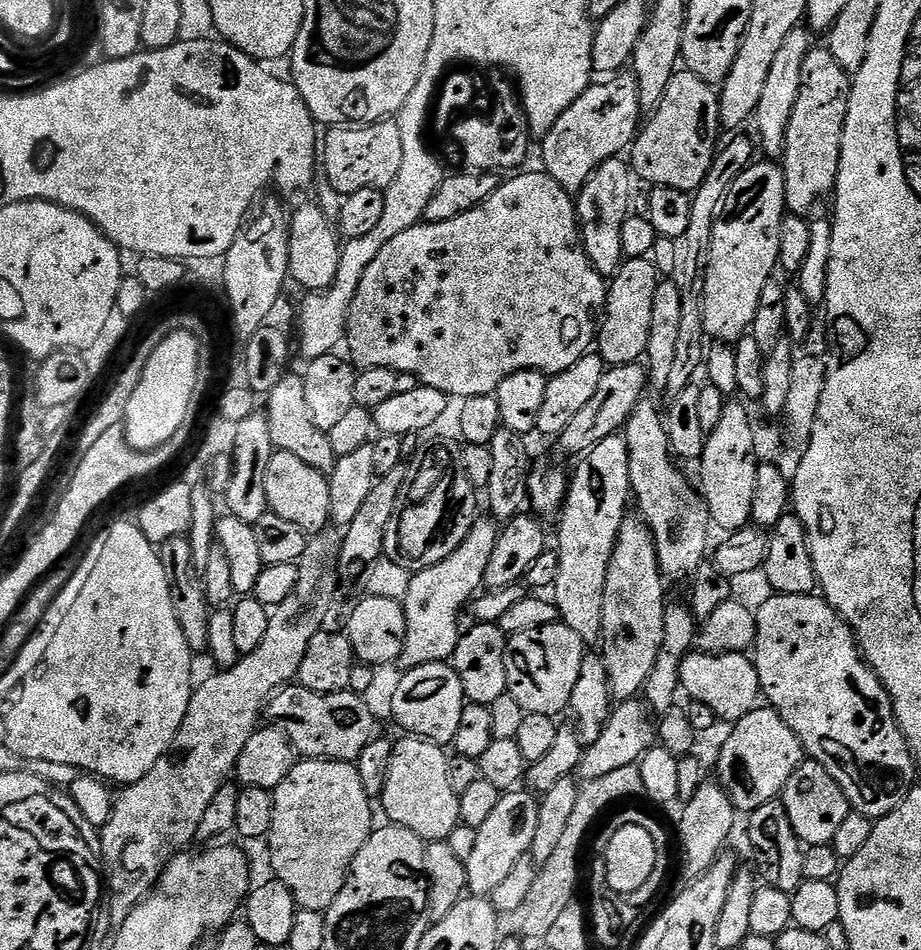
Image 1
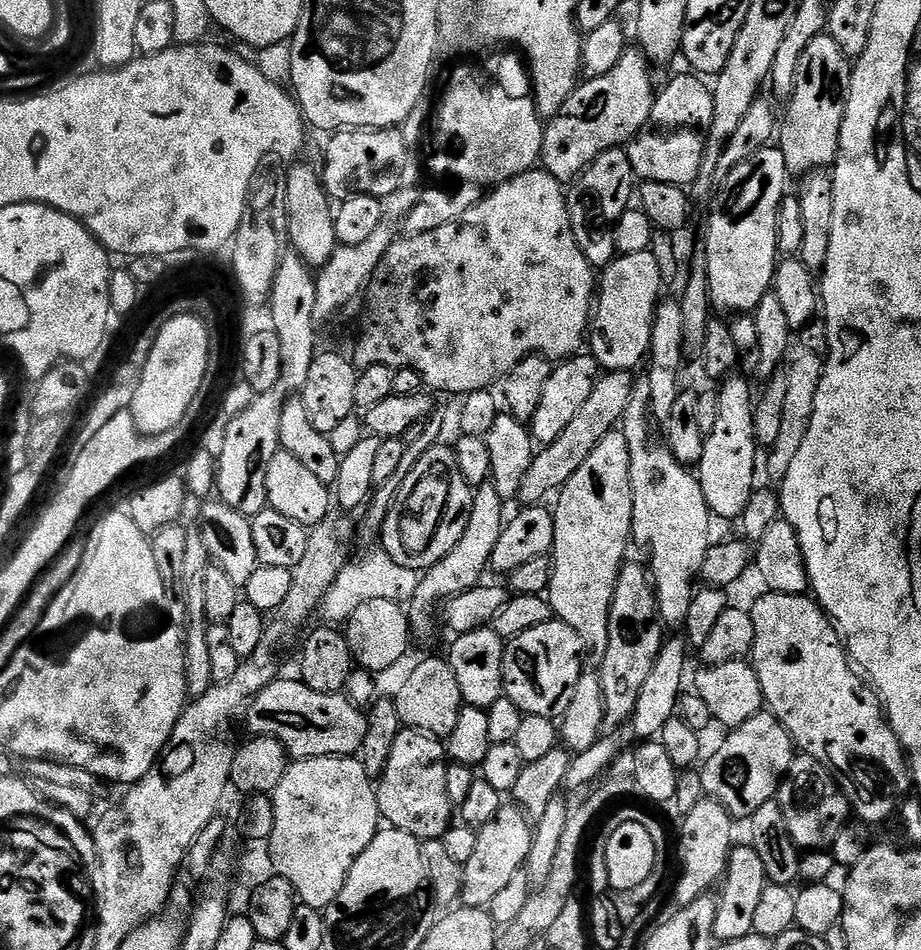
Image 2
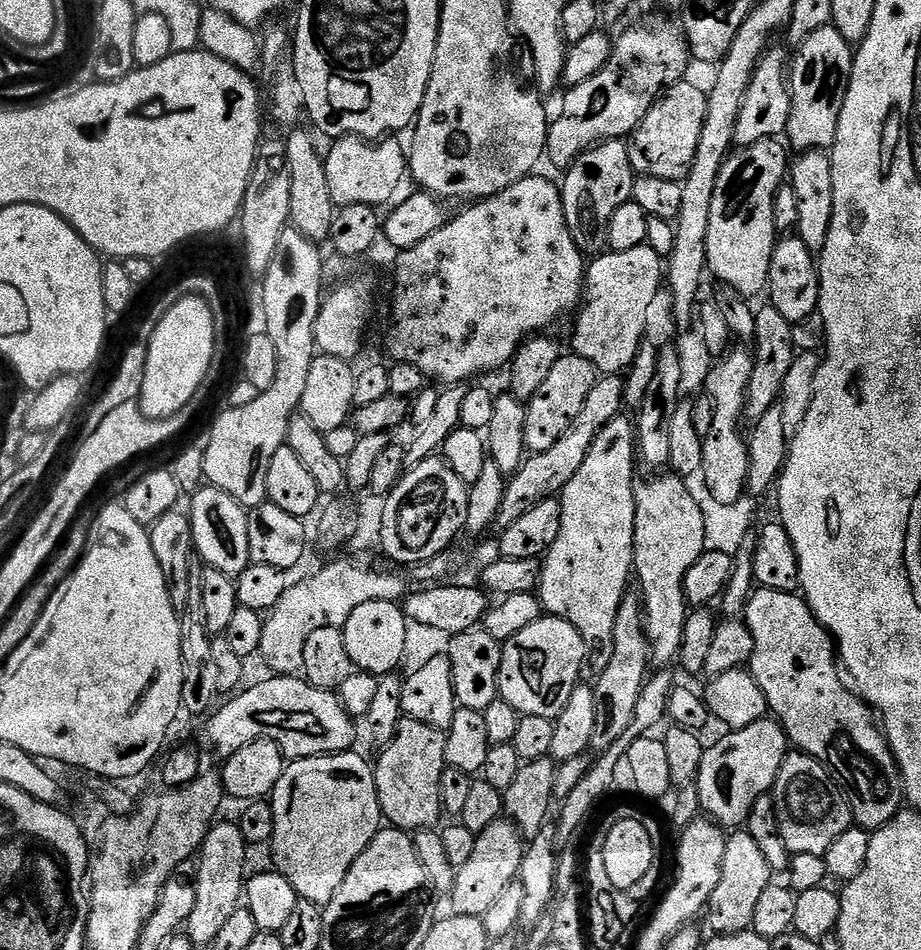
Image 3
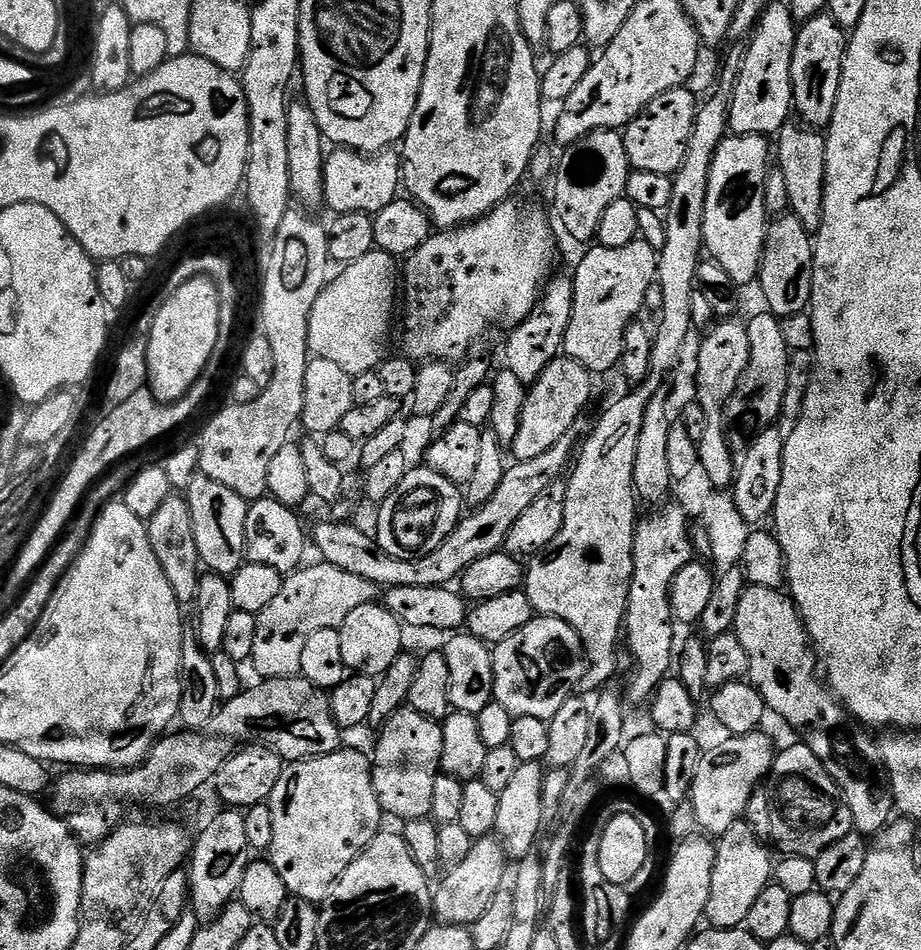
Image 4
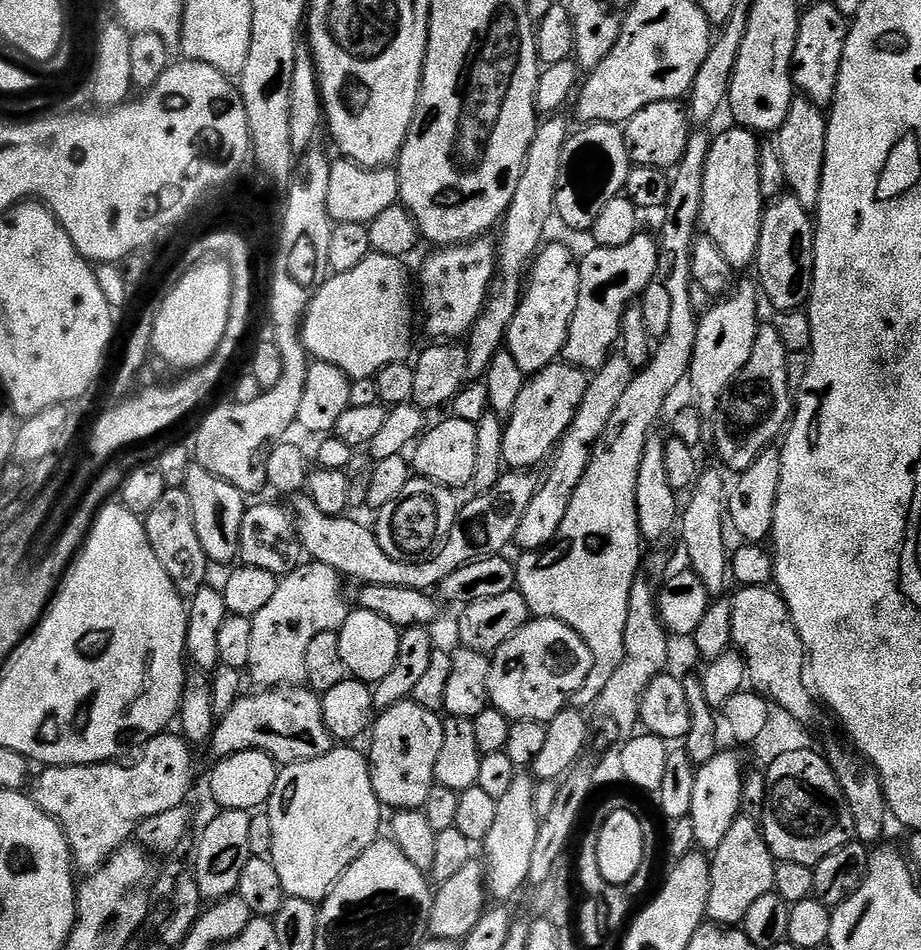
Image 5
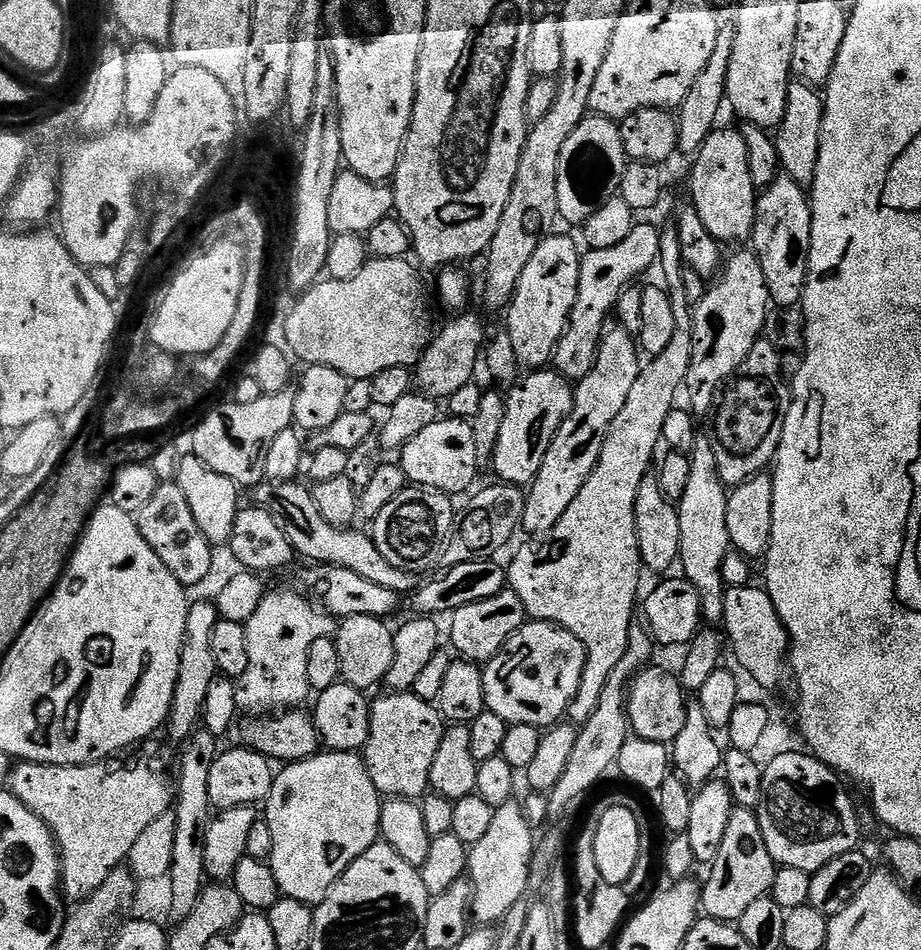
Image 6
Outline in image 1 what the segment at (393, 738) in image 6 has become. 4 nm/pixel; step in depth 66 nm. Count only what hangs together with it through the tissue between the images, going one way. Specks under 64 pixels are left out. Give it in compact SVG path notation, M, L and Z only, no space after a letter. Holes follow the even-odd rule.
M411 734L401 735L401 740L395 741L390 762L390 774L386 776L384 792L378 798L379 803L384 803L384 812L389 816L391 823L397 828L405 828L425 842L433 840L446 840L460 823L460 793L450 786L450 770L448 769L449 753L441 745L427 740L424 736Z

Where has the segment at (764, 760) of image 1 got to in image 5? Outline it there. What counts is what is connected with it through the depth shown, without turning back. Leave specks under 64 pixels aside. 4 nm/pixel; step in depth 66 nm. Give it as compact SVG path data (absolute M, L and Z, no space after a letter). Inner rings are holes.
M717 751L710 762L699 765L696 768L696 781L694 782L694 800L691 803L691 818L694 822L694 838L697 845L705 853L711 854L718 846L722 846L722 838L726 838L726 833L730 831L730 826L734 826L737 816L741 815L744 802L744 782L746 771L744 772L744 760L736 752Z

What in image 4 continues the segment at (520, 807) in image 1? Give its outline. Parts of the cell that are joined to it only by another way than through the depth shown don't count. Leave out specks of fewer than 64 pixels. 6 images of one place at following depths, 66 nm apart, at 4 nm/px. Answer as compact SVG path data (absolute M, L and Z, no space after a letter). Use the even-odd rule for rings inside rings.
M495 835L483 836L475 841L470 850L470 858L464 859L458 866L447 869L434 888L434 916L441 924L471 926L486 914L486 906L505 887L504 871L508 868L510 857L503 844Z

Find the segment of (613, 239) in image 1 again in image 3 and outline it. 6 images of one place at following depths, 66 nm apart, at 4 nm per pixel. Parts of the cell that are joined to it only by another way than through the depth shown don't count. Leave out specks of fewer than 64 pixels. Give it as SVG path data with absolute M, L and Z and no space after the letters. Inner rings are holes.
M623 139L603 140L569 164L563 176L560 197L564 203L566 226L585 257L595 258L608 248L610 218L614 218L614 210L632 198L634 173L627 143Z

